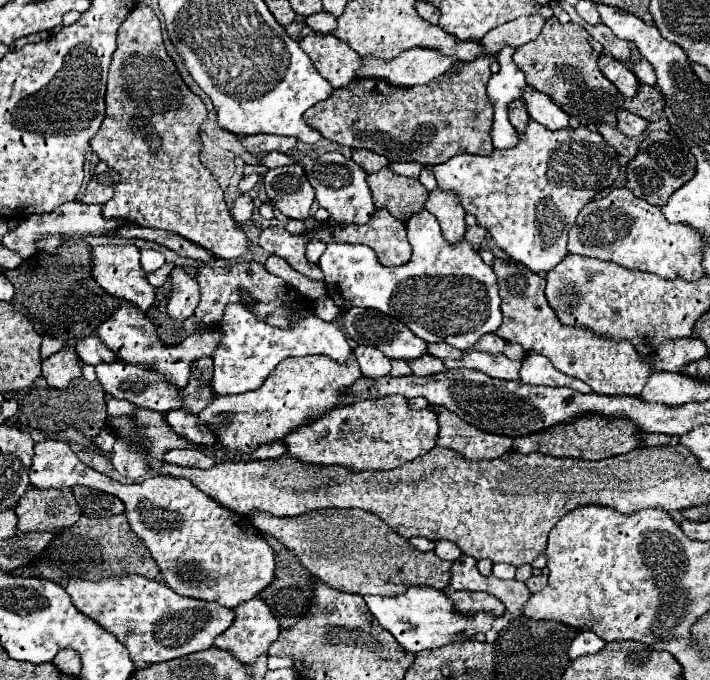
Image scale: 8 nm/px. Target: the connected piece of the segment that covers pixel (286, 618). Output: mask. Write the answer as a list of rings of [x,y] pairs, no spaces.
[[[265,534],[265,540],[269,542],[269,546],[277,552],[277,572],[275,572],[275,580],[259,594],[261,600],[273,610],[273,614],[277,616],[281,628],[289,628],[293,624],[297,624],[305,614],[307,608],[311,608],[311,600],[313,600],[313,578],[311,574],[299,564],[299,560],[295,558],[295,554],[291,550],[287,550],[279,540],[275,540],[273,536]]]

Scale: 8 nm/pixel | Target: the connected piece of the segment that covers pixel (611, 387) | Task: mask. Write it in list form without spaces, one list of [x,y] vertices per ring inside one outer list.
[[[495,260],[493,270],[497,274],[503,324],[497,328],[497,336],[505,342],[521,344],[525,354],[543,354],[553,366],[567,376],[579,378],[603,396],[637,396],[647,384],[649,368],[639,360],[629,340],[607,340],[607,336],[593,336],[589,328],[565,326],[555,316],[555,310],[545,298],[545,278],[535,274],[523,264]]]

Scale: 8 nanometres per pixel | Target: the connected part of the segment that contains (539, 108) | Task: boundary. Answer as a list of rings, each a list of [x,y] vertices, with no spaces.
[[[527,86],[525,92],[523,92],[523,100],[525,100],[525,106],[529,110],[529,116],[535,122],[543,124],[545,128],[549,128],[549,130],[563,130],[563,128],[573,126],[571,118],[559,106],[555,106],[543,92],[531,90]]]

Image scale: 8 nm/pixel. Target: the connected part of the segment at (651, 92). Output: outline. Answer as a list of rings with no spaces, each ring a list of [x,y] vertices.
[[[641,84],[637,96],[625,98],[625,102],[623,102],[625,110],[629,110],[649,122],[655,122],[661,118],[663,106],[665,106],[665,100],[663,100],[663,94],[659,92],[659,88],[647,86],[647,84]]]

